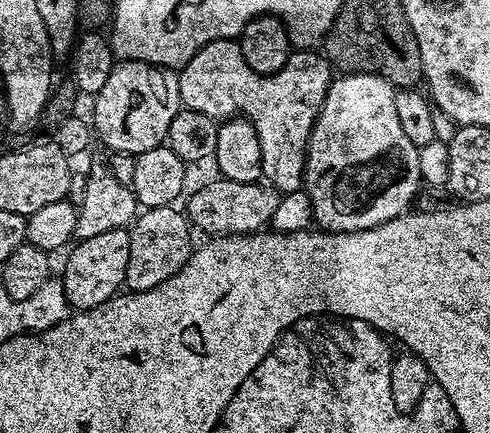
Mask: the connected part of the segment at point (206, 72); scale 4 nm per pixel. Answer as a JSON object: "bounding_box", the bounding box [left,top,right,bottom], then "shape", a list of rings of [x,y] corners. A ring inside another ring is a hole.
{"bounding_box":[177,38,334,195],"shape":[[[216,38],[203,44],[203,48],[199,48],[199,52],[195,52],[195,56],[191,56],[191,60],[187,60],[187,64],[180,67],[177,83],[184,109],[203,112],[203,116],[211,116],[214,120],[240,116],[254,125],[262,152],[261,177],[274,190],[284,195],[302,189],[305,177],[305,148],[309,144],[309,132],[313,128],[313,121],[317,119],[317,113],[321,111],[321,105],[329,91],[329,83],[334,77],[329,59],[324,53],[313,48],[294,49],[289,55],[287,64],[283,64],[279,72],[260,74],[247,68],[247,60],[243,60],[240,41]]]}

